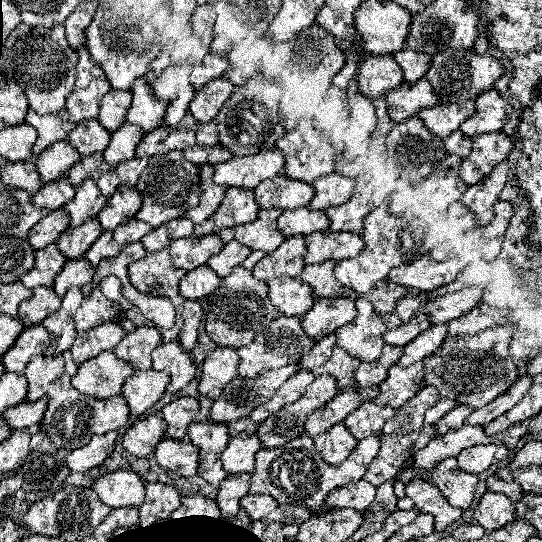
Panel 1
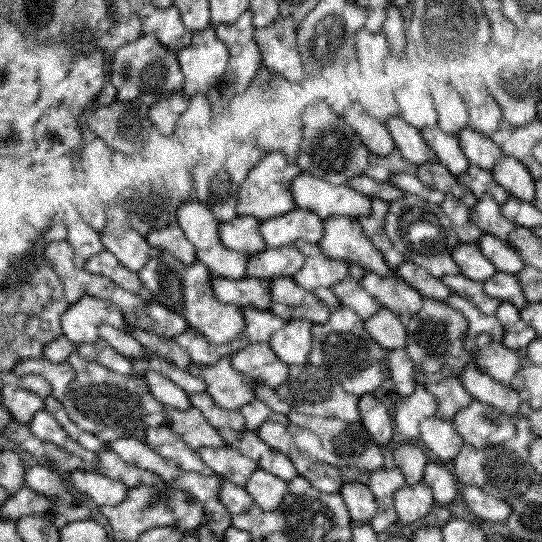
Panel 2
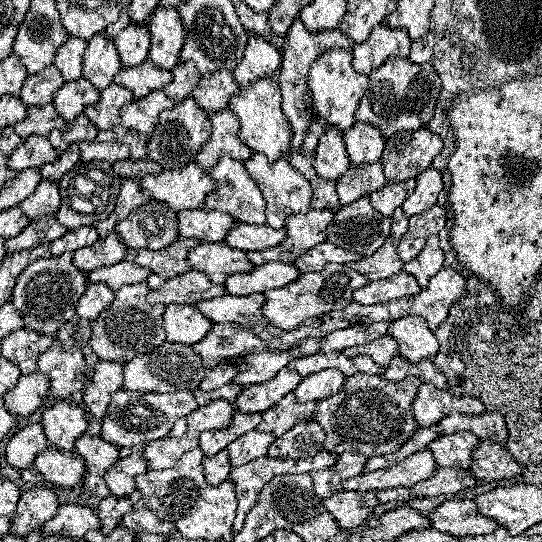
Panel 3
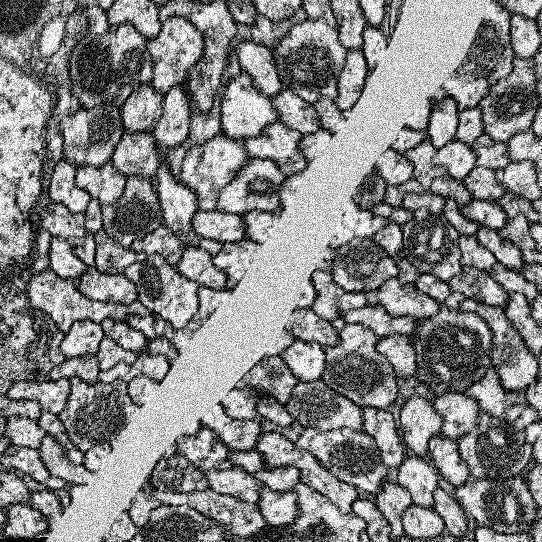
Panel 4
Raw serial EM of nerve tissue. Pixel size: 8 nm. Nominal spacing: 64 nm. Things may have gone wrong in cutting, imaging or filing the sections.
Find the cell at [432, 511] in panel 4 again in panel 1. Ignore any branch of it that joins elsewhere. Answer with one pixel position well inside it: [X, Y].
[180, 456]

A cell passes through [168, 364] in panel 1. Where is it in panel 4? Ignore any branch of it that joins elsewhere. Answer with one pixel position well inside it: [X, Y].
[419, 422]

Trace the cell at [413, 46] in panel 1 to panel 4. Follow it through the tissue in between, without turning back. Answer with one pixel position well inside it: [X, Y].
[114, 63]

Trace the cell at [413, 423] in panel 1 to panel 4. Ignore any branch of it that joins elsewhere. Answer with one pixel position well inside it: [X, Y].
[173, 474]

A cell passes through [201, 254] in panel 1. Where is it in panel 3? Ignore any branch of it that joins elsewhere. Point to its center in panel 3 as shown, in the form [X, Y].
[110, 252]

